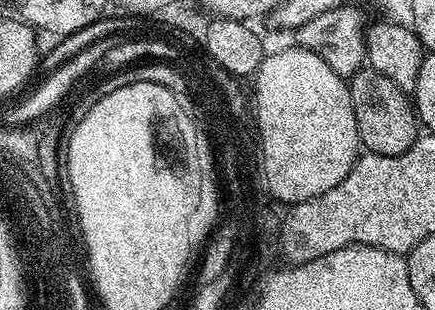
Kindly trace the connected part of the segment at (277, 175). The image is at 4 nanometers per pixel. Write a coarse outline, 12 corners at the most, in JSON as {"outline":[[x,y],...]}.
{"outline":[[320,55],[263,56],[278,197],[332,191],[360,156],[350,86]]}

